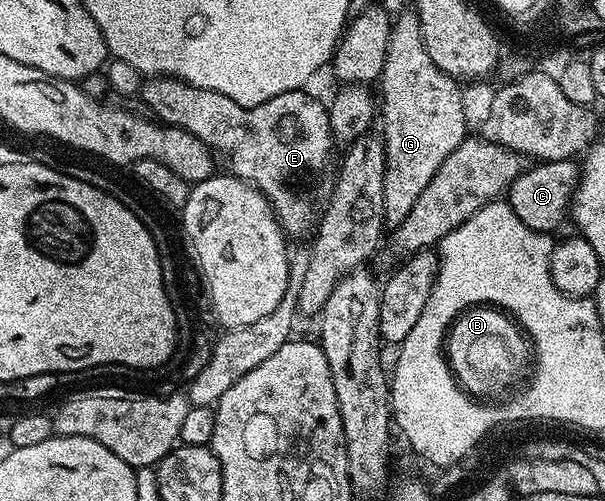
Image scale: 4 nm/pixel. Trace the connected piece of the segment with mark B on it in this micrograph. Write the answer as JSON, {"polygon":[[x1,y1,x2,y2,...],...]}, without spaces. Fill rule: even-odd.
{"polygon":[[468,301,468,305,460,305,460,309,448,317,448,325,444,325,444,333,440,333,440,345,436,345,436,357,440,357,440,365,444,365,448,381,452,381,452,389,456,389,468,405,476,405,476,409,508,409,508,405,524,401,535,386,536,376,542,372,538,352,538,337,529,329,525,317,508,311,504,301]]}

